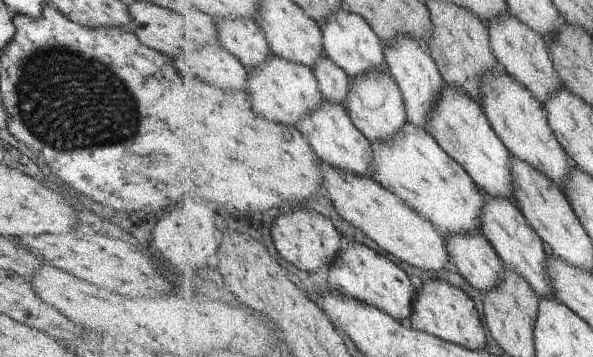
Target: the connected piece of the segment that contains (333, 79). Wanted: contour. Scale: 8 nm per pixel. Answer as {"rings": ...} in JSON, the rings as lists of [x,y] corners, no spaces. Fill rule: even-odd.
{"rings":[[[326,54],[321,56],[320,63],[316,63],[312,69],[324,100],[344,106],[351,83],[349,74]]]}

